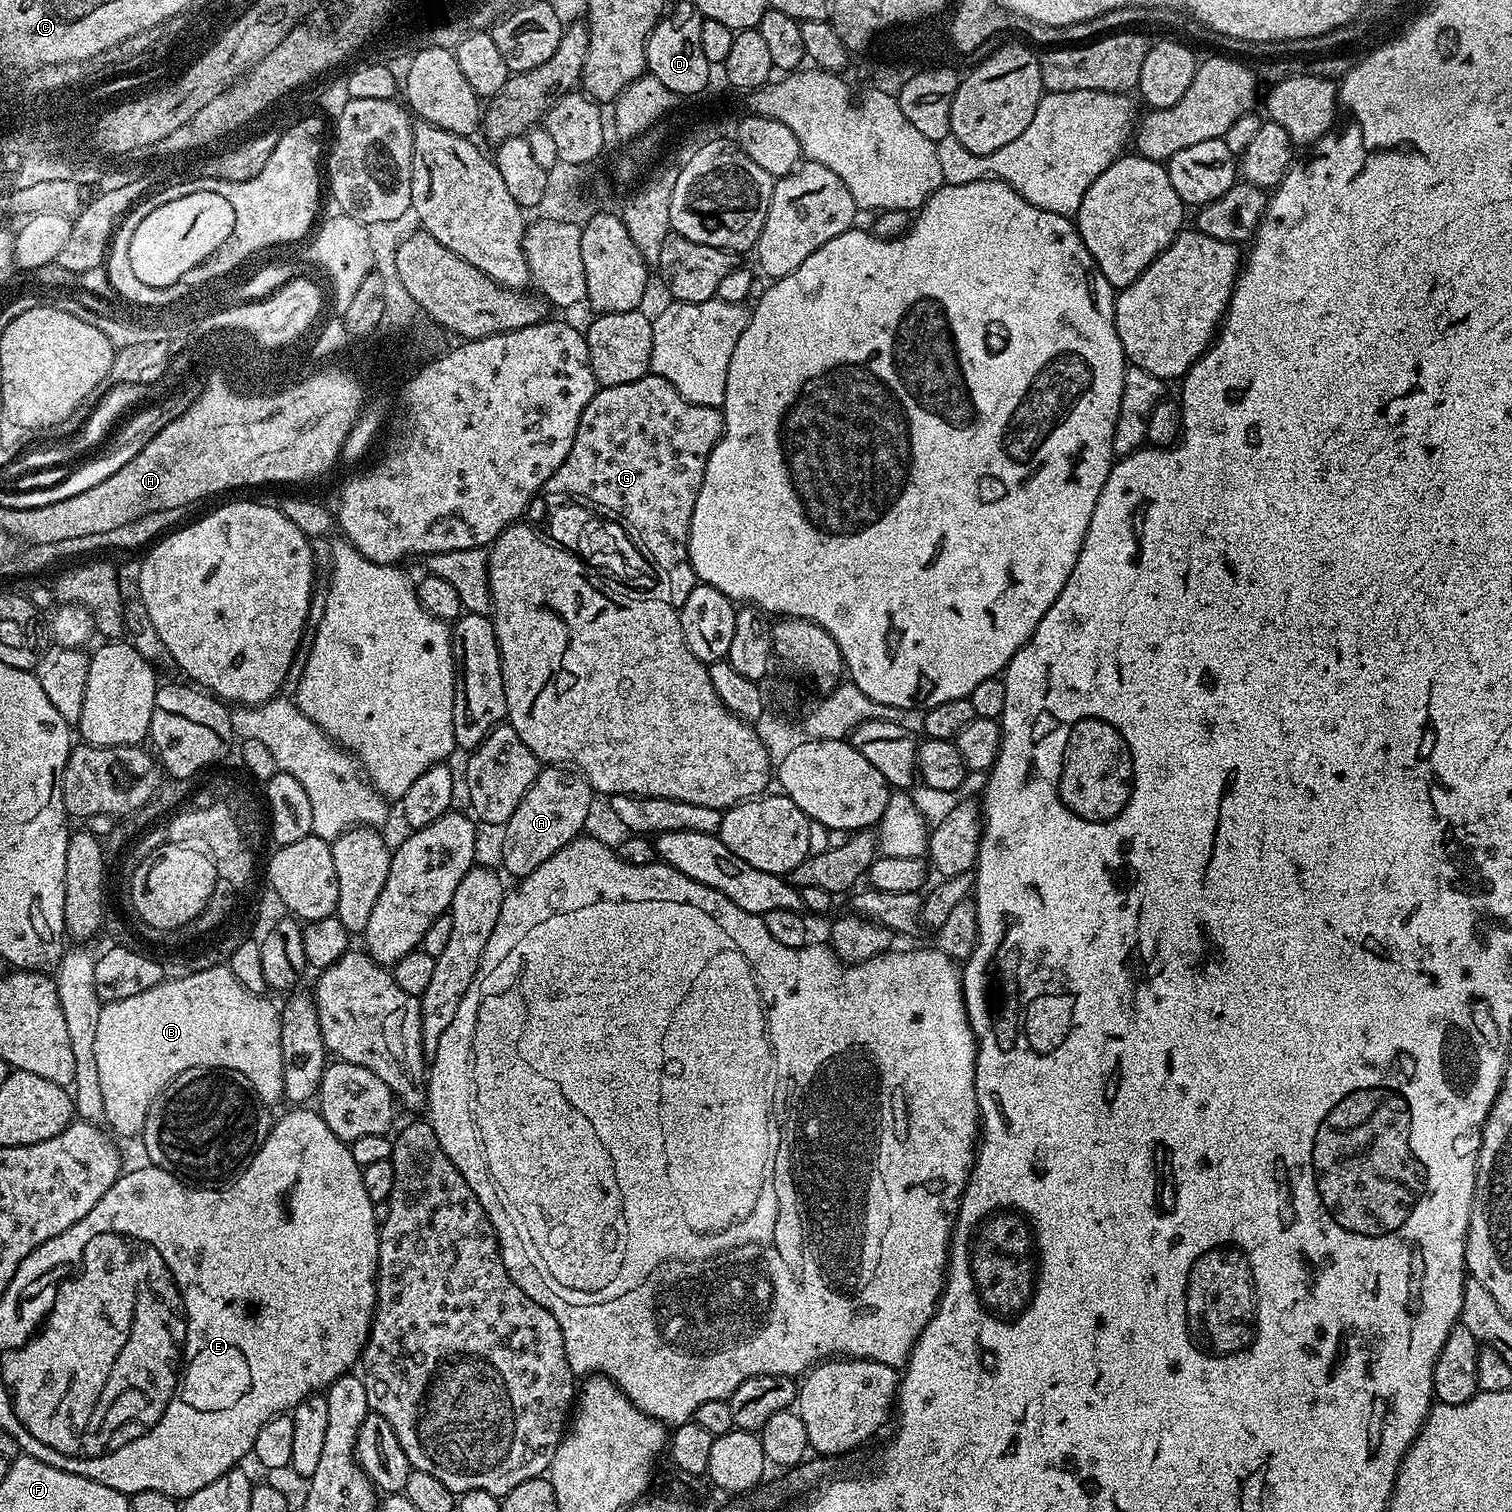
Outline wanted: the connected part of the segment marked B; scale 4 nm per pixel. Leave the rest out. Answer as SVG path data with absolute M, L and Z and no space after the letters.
M216 962L212 965L214 965L213 968L200 968L197 972L188 972L185 976L174 977L173 980L165 978L160 983L154 983L150 989L142 990L140 994L133 994L128 998L122 998L120 1001L110 1001L101 1007L98 1014L98 1031L96 1031L94 1059L98 1061L98 1079L102 1085L102 1103L106 1106L104 1120L107 1127L117 1137L139 1137L144 1131L144 1123L148 1117L150 1106L159 1098L162 1090L171 1080L178 1078L178 1074L182 1074L191 1068L225 1068L226 1070L234 1070L238 1074L242 1074L246 1078L246 1082L250 1082L250 1086L256 1091L258 1098L264 1104L275 1106L276 1103L281 1103L284 1100L280 1008L277 1005L272 1005L267 1000L267 995L246 990L246 986L242 986L242 982L238 982L238 978L234 978L234 974L228 969L227 963Z

